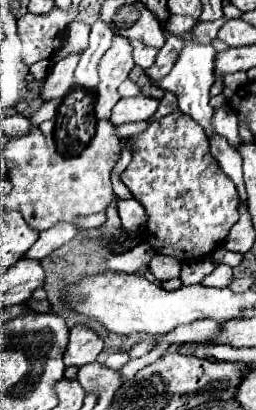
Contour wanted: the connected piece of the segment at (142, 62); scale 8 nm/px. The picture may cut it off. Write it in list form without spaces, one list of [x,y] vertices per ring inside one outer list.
[[[131,42],[135,46],[135,64],[141,66],[143,70],[151,68],[157,60],[157,54],[159,50],[157,48],[151,48],[151,46],[145,46],[143,42]]]

